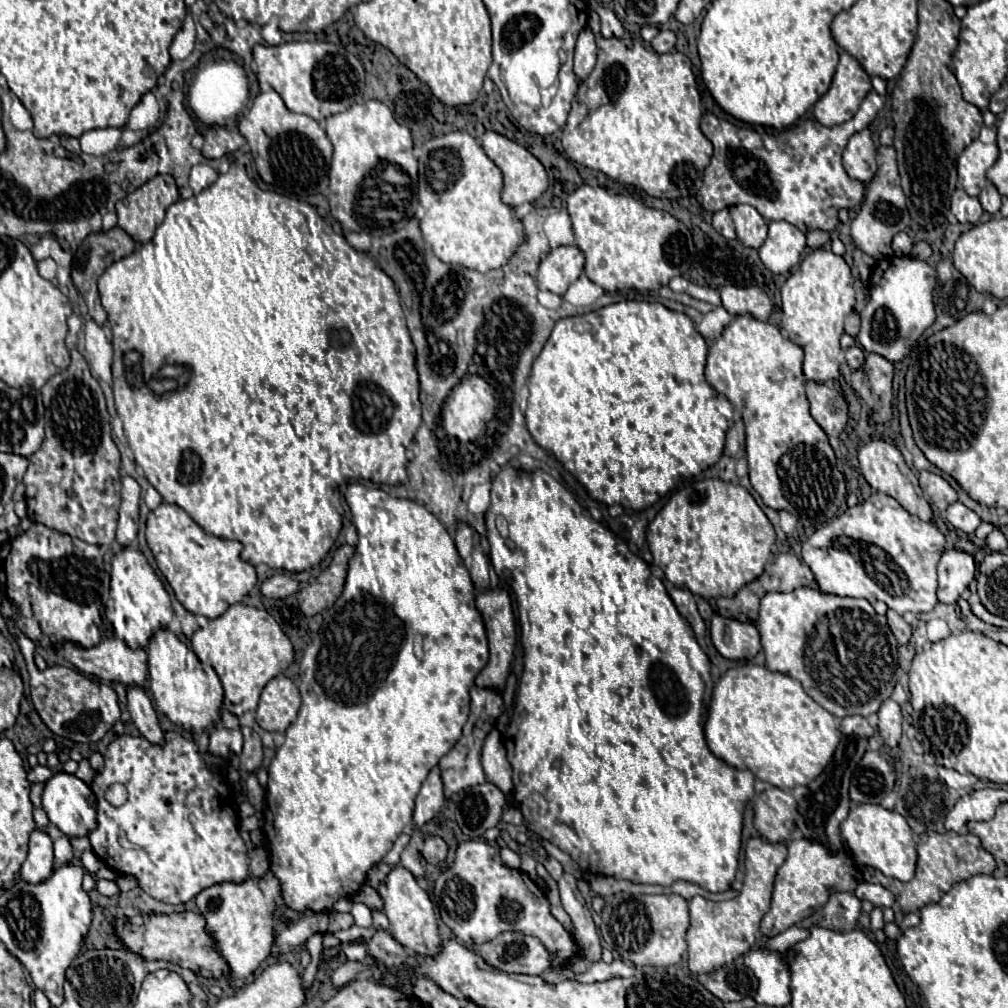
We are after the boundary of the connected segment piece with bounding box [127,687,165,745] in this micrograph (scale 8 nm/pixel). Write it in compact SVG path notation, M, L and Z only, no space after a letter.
M129 687L129 691L127 691L127 707L129 707L131 719L133 719L135 727L139 729L139 733L147 741L151 741L151 745L163 745L165 733L159 727L159 721L157 721L151 699L147 697L147 693L141 687Z

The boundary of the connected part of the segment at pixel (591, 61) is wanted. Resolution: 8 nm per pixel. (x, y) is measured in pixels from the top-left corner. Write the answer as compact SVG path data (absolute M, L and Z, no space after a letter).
M585 27L581 33L579 33L579 39L577 39L577 45L575 45L575 63L573 63L573 71L579 79L579 83L583 83L591 69L595 67L595 53L597 53L597 47L595 47L595 35L591 33L589 27Z

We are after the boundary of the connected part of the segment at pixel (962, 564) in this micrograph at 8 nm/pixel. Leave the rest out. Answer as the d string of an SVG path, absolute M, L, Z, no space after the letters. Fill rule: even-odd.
M947 549L937 565L939 589L937 597L941 603L957 603L961 593L969 587L975 577L975 561L971 555L955 549Z

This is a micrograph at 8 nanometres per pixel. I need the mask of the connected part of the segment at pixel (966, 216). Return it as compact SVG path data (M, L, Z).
M955 189L951 195L951 213L959 223L977 223L983 215L983 209L977 197L969 197L963 189Z

